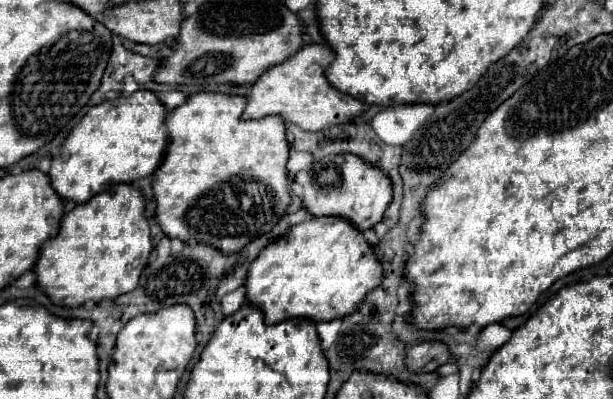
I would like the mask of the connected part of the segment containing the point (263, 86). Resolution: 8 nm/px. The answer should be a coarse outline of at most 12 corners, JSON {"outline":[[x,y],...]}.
{"outline":[[305,45],[255,81],[243,119],[305,131],[353,121],[365,103],[335,89],[335,51]]}

